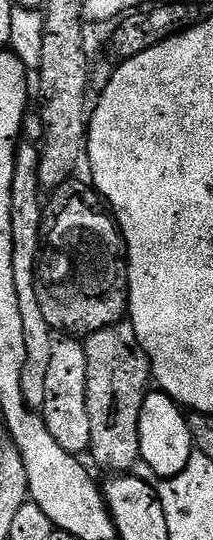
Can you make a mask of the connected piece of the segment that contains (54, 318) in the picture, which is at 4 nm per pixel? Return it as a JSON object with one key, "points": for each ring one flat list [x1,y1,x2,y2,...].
{"points":[[71,180,60,184,49,195,44,206,44,217,42,219,42,251,38,253,38,279,36,280,36,296,40,296,40,308,44,312,44,320,48,320,51,331,61,332,66,336,85,336,95,334,112,324,123,321,130,309,130,267,124,257,124,243,122,232,111,211,108,209,103,197,94,189,89,181,78,182]]}

